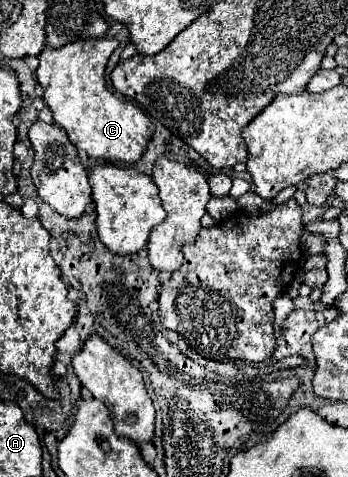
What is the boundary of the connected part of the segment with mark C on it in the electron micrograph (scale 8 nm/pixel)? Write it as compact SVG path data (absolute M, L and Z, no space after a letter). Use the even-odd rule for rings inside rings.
M107 36L69 42L61 48L45 46L39 54L37 80L55 124L67 132L69 140L79 150L93 160L133 164L141 158L153 134L153 122L135 104L127 104L127 100L115 96L107 88L105 66L117 46L119 40Z

